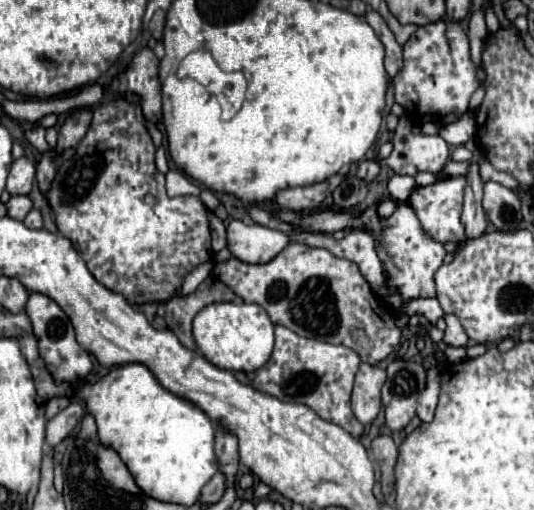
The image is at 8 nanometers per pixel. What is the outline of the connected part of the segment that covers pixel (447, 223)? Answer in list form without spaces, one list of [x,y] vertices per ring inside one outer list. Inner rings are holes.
[[[445,177],[435,181],[433,185],[427,187],[415,187],[407,203],[413,207],[415,215],[421,221],[421,227],[427,237],[439,243],[455,243],[461,245],[465,241],[465,227],[461,223],[461,209],[463,209],[463,189],[465,189],[465,179],[463,177]]]

